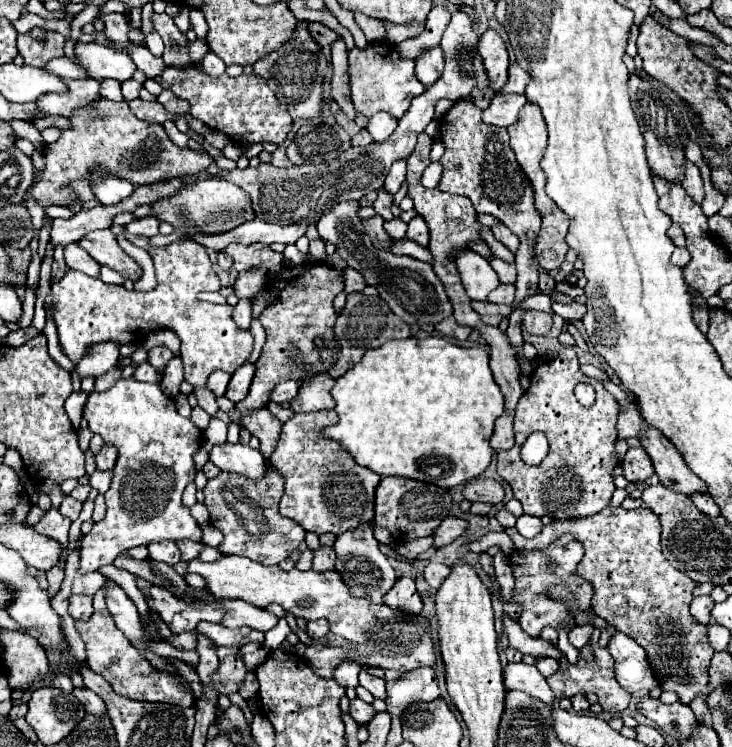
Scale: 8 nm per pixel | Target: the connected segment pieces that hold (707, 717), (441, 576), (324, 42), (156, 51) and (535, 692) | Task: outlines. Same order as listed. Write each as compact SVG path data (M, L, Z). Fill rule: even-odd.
M703 692L703 696L699 696L699 700L693 700L693 702L691 702L691 710L695 712L699 724L713 728L711 712L709 712L709 708L707 708L707 700L705 700L705 698L707 698L707 692Z
M431 562L431 564L425 566L423 576L425 576L425 580L427 580L427 584L429 584L431 588L439 588L439 584L445 580L445 576L449 574L449 570L451 570L451 568L449 568L447 564Z
M311 22L309 28L311 28L311 36L315 36L315 42L317 42L319 46L329 46L329 44L333 44L335 40L341 38L335 30L331 30L329 26L319 24L319 22Z
M157 32L147 34L145 40L147 40L147 48L149 48L149 52L151 52L153 56L161 56L161 54L163 54L163 40L161 40L161 36L159 36Z
M523 662L507 664L507 668L503 670L503 680L507 690L525 692L529 696L539 698L545 704L553 704L555 700L545 676L535 666L527 666Z

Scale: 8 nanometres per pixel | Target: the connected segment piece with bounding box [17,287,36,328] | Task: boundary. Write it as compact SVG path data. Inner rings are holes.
M26 287L25 299L22 304L23 314L19 319L18 325L21 328L26 328L31 325L34 316L34 306L36 301L36 295L32 288Z

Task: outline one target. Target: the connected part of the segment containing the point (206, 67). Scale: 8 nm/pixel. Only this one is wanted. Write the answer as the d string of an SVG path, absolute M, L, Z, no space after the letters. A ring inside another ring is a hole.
M207 52L197 66L205 74L223 74L226 71L226 65L223 64L223 60L219 56L215 56L213 52Z

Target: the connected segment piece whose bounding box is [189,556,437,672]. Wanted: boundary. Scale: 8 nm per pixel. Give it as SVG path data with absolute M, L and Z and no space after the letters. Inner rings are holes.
M221 556L217 562L201 562L199 558L189 562L189 572L201 574L207 580L207 590L217 600L235 600L241 598L259 608L265 608L271 602L281 604L293 616L305 620L327 618L331 624L331 632L357 642L357 652L367 652L379 668L393 670L413 670L419 666L433 666L435 652L433 640L429 634L429 624L421 616L411 616L399 612L395 608L387 608L385 604L375 606L365 598L353 598L349 588L343 584L341 576L335 570L315 572L315 570L289 570L283 572L277 566L265 566L253 562L245 556Z

